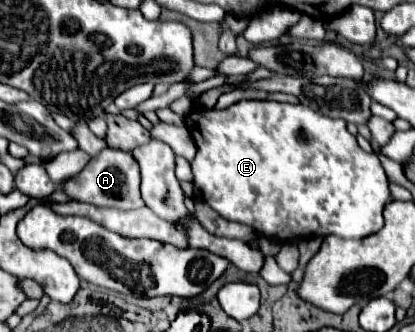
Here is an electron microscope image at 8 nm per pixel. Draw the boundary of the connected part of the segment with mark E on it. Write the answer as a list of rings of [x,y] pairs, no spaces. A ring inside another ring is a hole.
[[[238,101],[222,111],[192,111],[186,115],[186,127],[198,147],[192,161],[194,185],[224,219],[250,225],[258,235],[274,237],[282,243],[316,235],[362,239],[382,229],[382,209],[390,199],[388,177],[378,157],[360,149],[356,137],[348,133],[346,121],[314,113],[306,105]]]

